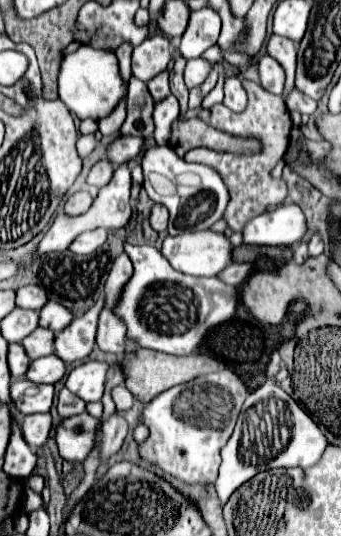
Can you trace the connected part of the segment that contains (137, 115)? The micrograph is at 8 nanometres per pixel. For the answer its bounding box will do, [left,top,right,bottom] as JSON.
[121,79,153,137]

